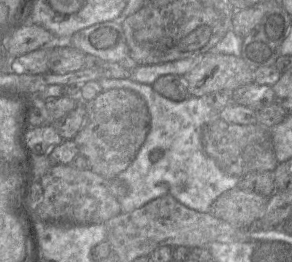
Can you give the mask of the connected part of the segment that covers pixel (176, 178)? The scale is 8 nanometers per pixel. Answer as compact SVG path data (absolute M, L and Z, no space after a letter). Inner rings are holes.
M102 78L98 82L103 91L117 88L135 91L145 100L151 118L144 145L127 169L117 176L128 187L128 193L117 198L122 212L132 212L167 193L192 210L209 212L220 195L237 187L240 177L221 171L203 150L202 129L206 123L218 117L218 111L206 102L205 97L189 96L184 101L176 102L157 93L152 85L130 78Z

